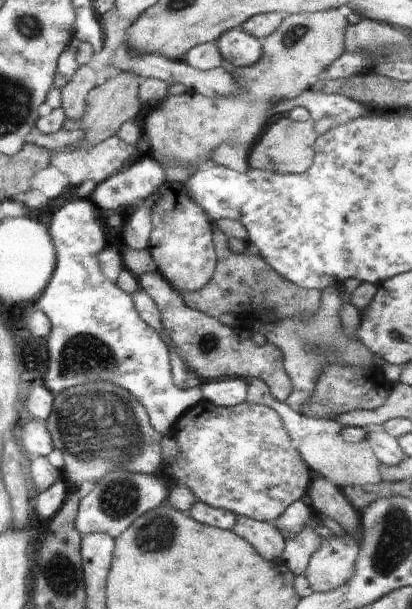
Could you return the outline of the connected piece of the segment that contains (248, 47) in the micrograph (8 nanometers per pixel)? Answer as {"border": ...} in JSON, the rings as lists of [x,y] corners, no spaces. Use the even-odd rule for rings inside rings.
{"border":[[[233,28],[224,32],[215,44],[223,58],[234,66],[252,66],[262,56],[262,41],[242,28]]]}

